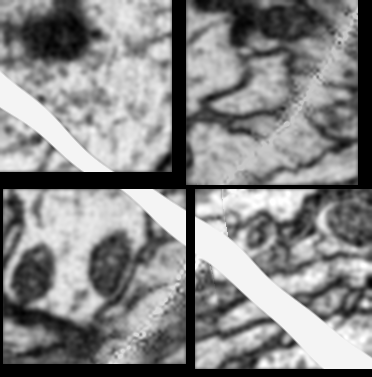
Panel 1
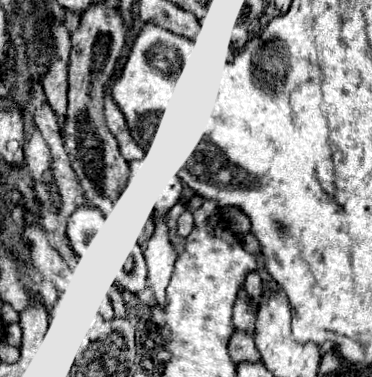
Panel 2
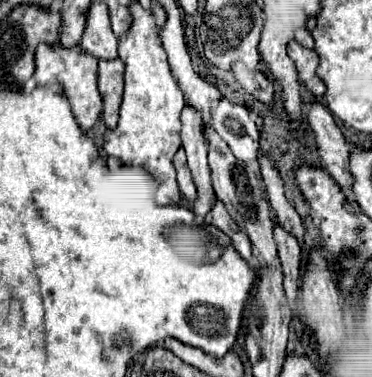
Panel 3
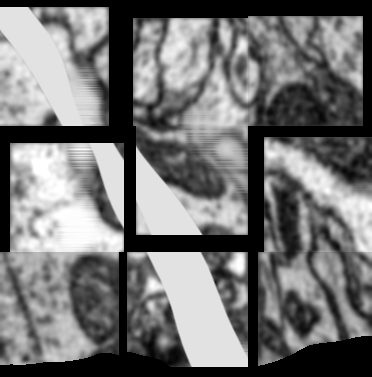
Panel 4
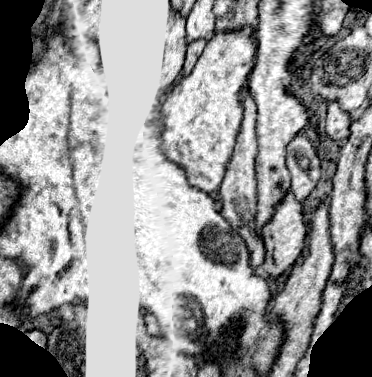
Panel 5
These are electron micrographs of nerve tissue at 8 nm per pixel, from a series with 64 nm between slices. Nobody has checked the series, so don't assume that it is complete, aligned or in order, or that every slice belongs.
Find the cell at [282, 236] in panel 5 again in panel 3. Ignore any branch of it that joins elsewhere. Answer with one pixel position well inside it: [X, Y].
[289, 252]

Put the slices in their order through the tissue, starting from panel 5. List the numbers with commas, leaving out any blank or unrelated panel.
5, 1, 3, 2, 4

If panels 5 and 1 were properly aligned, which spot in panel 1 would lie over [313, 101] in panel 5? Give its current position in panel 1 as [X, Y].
[308, 221]

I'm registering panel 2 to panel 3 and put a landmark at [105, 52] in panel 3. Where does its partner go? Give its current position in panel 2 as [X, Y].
[250, 362]

